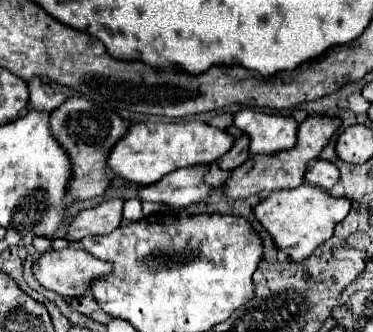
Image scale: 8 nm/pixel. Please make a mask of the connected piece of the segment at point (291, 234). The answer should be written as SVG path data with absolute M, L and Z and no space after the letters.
M301 184L293 190L279 190L269 194L255 206L255 218L273 238L277 250L283 250L293 264L309 258L319 244L333 236L335 226L347 216L351 202L347 198L333 198L325 190Z

